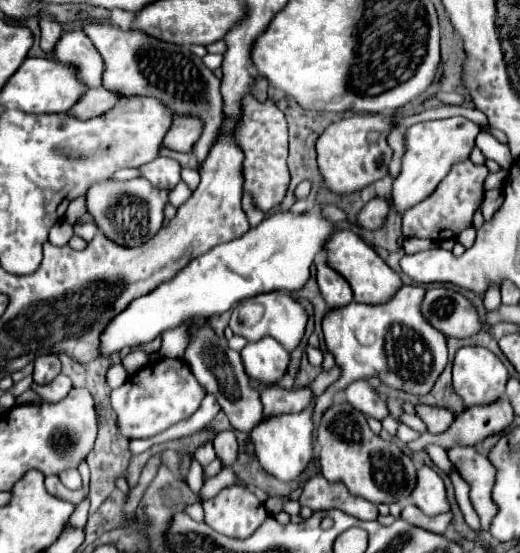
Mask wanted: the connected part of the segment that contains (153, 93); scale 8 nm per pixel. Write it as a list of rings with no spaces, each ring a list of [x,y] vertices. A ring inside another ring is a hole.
[[[85,23],[83,31],[103,57],[103,63],[105,63],[103,87],[117,91],[123,97],[129,97],[129,95],[157,97],[165,105],[169,105],[175,115],[181,115],[181,113],[197,115],[205,121],[203,135],[193,147],[193,153],[201,163],[207,157],[223,121],[223,111],[221,111],[223,99],[219,91],[221,83],[213,75],[213,71],[207,69],[203,61],[189,51],[189,47],[171,45],[155,37],[147,37],[147,33],[139,33],[135,29],[123,31],[107,23]]]

